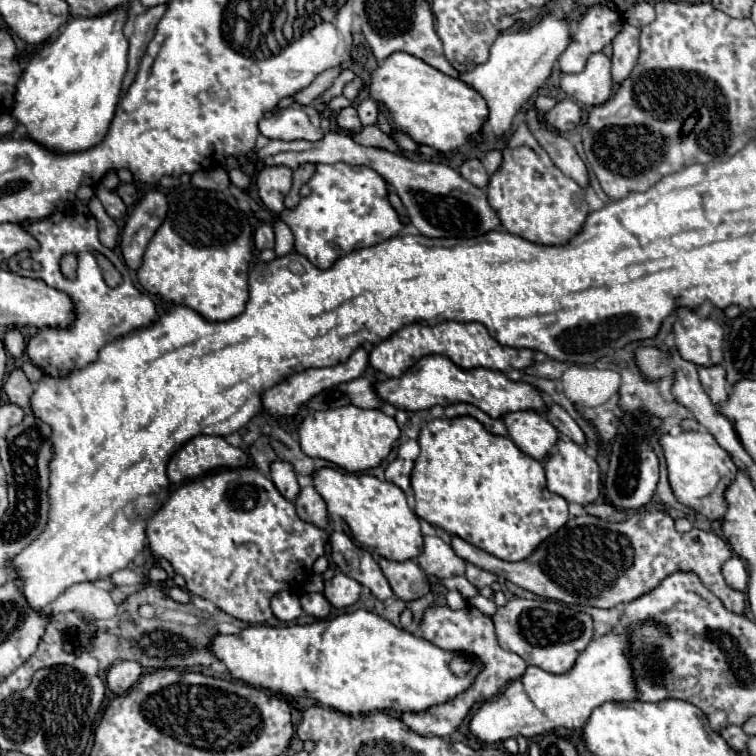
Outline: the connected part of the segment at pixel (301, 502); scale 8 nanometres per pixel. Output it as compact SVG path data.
M307 486L299 492L297 500L295 500L295 510L299 514L299 518L307 524L313 524L321 530L329 528L329 518L327 518L327 508L323 498L315 492L313 486Z

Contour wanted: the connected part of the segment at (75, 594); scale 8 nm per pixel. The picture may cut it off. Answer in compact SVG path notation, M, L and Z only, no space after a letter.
M91 582L75 584L67 594L61 594L49 608L53 614L57 612L83 612L95 620L107 620L117 614L117 604L111 600L111 594L95 588Z

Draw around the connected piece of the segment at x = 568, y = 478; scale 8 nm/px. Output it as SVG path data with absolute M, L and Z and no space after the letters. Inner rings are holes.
M559 438L555 448L545 458L545 476L547 476L547 488L559 496L563 496L567 502L577 502L581 506L591 504L599 498L601 478L599 478L599 466L597 462L585 454L585 450L575 444L569 438Z

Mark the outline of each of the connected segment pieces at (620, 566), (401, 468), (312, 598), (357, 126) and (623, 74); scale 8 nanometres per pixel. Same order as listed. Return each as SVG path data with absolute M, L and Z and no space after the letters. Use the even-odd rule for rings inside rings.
M637 510L625 522L607 522L589 514L571 518L561 530L541 542L535 552L519 562L505 562L489 552L451 536L453 552L481 570L503 576L541 598L561 600L567 604L583 604L597 608L615 608L651 592L663 578L673 572L695 572L701 582L735 614L745 612L743 592L725 584L721 566L733 556L731 546L713 532L691 528L681 534L673 526L673 518L661 510Z
M397 458L389 464L387 472L385 472L385 478L399 486L405 494L411 492L411 484L409 484L409 476L411 476L411 470L413 470L413 460L403 460L403 458Z
M303 594L301 606L307 614L311 614L315 618L327 618L331 612L331 604L325 600L323 594Z
M355 106L343 108L343 110L339 112L339 116L337 116L337 124L339 124L341 128L349 128L351 132L361 132L361 130L363 130L363 124L359 122L359 116L357 116Z
M623 24L621 32L613 38L613 56L611 56L611 78L613 84L621 84L633 70L639 58L639 28Z

